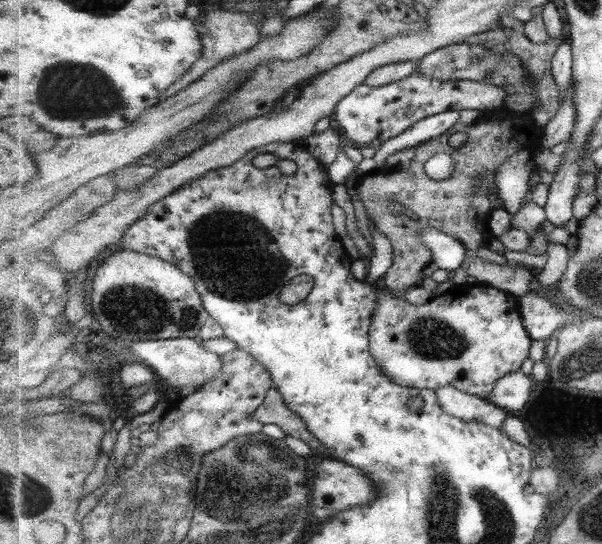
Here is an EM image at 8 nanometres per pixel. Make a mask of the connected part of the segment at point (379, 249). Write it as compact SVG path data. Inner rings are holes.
M370 221L370 230L372 231L375 252L371 256L370 273L367 274L367 278L363 281L376 285L381 278L391 270L391 266L395 264L395 249L393 248L393 242L376 228L376 224Z

